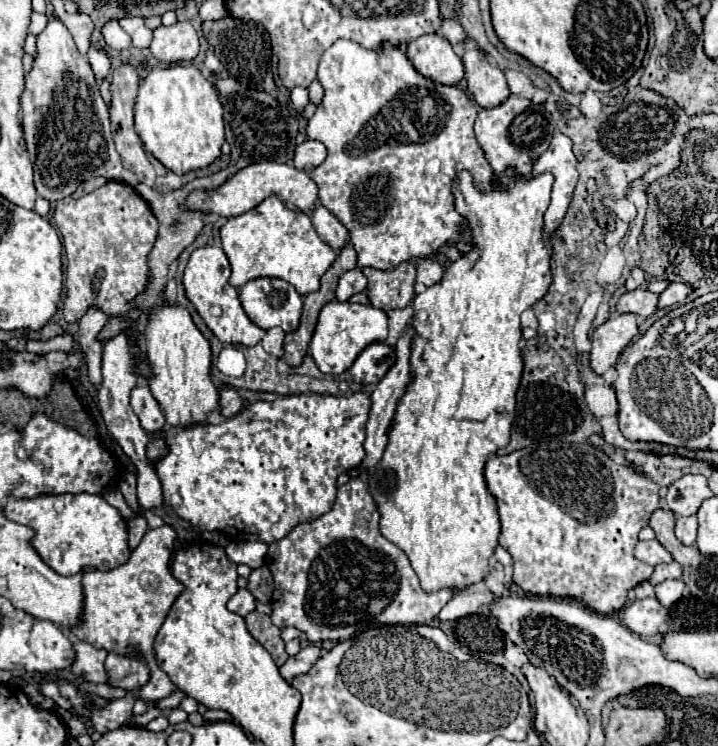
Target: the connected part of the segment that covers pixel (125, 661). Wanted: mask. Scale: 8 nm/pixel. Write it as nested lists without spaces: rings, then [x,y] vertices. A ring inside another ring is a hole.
[[[110,653],[106,657],[106,673],[108,673],[108,685],[120,687],[120,689],[136,689],[144,685],[150,679],[150,671],[138,657],[122,657],[116,653]]]

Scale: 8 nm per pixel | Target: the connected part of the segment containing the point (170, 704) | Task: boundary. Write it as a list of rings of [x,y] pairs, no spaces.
[[[174,691],[170,697],[166,697],[166,699],[158,701],[158,703],[156,703],[156,707],[158,707],[158,709],[174,709],[174,707],[178,707],[178,705],[180,705],[182,697],[184,697],[184,693]]]

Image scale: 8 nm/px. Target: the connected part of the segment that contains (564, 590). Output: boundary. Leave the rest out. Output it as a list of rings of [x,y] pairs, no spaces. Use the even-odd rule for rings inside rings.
[[[536,443],[534,447],[524,447],[524,449],[508,453],[508,455],[492,455],[486,461],[484,479],[486,479],[488,491],[496,499],[496,507],[498,507],[498,515],[500,515],[500,523],[502,523],[500,545],[514,557],[514,577],[512,577],[512,581],[516,585],[520,585],[526,593],[572,597],[572,599],[578,599],[578,601],[586,603],[588,607],[592,607],[598,613],[610,615],[610,613],[616,613],[624,607],[628,589],[636,587],[642,581],[648,581],[650,575],[654,573],[652,565],[642,563],[634,557],[634,547],[638,543],[638,531],[648,525],[648,519],[650,519],[652,511],[656,511],[660,507],[658,485],[650,477],[646,477],[646,475],[638,473],[636,469],[632,469],[630,465],[614,463],[602,449],[598,449],[594,445],[588,445],[588,443]]]

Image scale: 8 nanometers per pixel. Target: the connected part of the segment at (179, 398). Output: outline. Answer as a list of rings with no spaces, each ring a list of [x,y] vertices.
[[[168,303],[150,309],[144,327],[144,343],[154,373],[150,379],[150,391],[160,403],[166,423],[170,427],[194,427],[206,423],[208,415],[218,407],[220,395],[210,377],[210,343],[194,325],[188,309]]]

